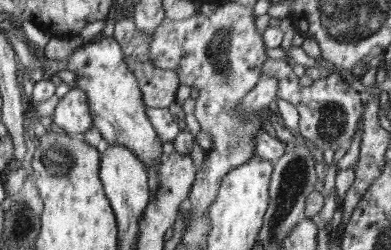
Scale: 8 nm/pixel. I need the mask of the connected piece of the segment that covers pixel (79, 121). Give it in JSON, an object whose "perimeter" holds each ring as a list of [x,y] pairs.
{"perimeter":[[[74,88],[61,98],[52,114],[55,124],[65,133],[85,134],[94,126],[85,92]]]}

